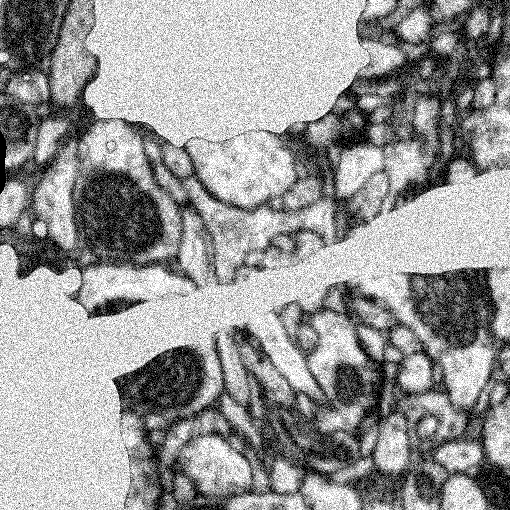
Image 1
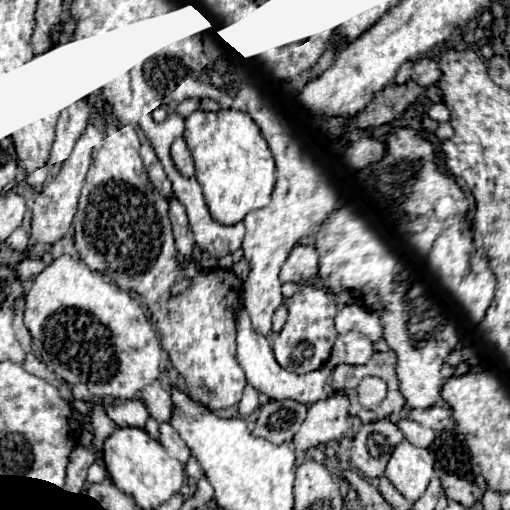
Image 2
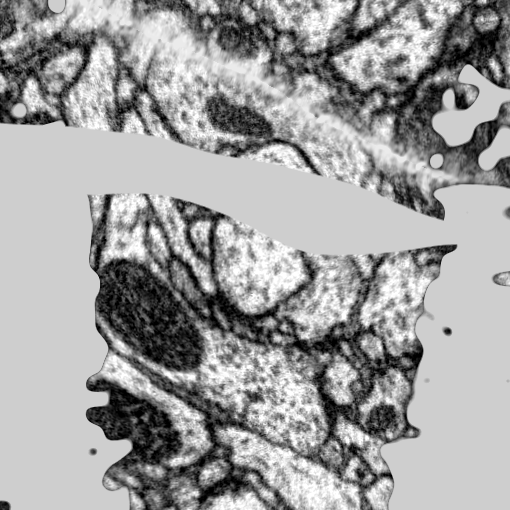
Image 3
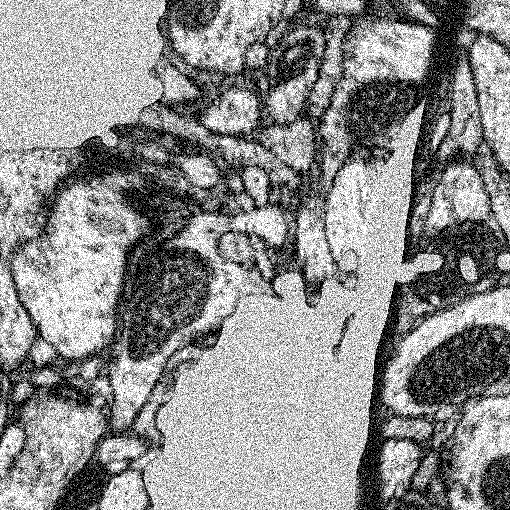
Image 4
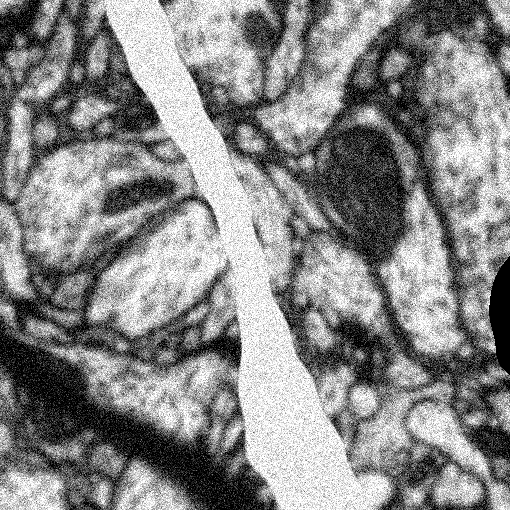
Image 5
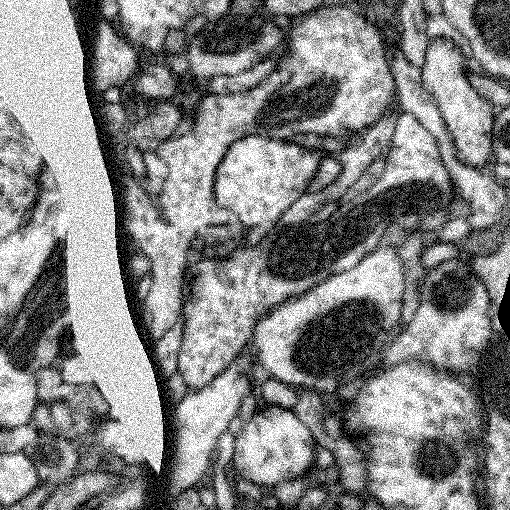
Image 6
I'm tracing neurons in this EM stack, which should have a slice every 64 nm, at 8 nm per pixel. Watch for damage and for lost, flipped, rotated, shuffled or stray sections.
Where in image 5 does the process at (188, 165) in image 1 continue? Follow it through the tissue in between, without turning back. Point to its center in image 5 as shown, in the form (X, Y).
(70, 291)

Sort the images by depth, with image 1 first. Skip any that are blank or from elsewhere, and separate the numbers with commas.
1, 4, 2, 6, 3, 5

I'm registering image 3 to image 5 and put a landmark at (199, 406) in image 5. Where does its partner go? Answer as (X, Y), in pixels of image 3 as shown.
(323, 372)

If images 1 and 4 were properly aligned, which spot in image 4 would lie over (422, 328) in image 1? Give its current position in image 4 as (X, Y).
(190, 331)

